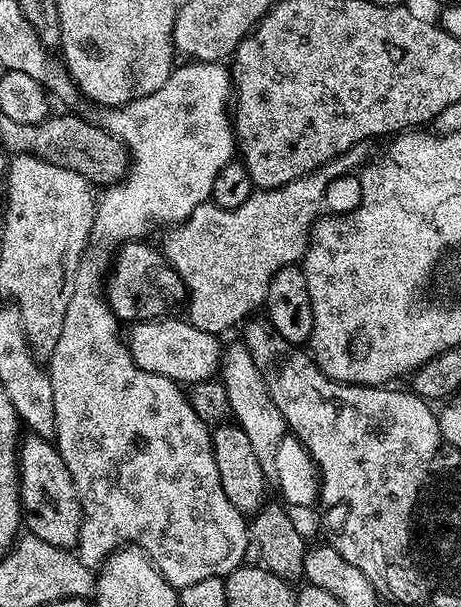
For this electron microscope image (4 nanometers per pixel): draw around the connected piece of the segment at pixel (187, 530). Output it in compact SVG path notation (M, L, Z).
M187 61L184 64L184 67L176 66L172 70L169 81L165 81L165 85L161 85L161 89L157 89L157 93L149 93L149 97L129 101L124 107L109 107L98 112L97 122L99 126L105 128L110 135L117 137L126 145L129 166L122 181L110 184L104 190L107 192L98 196L90 237L90 242L94 245L88 246L77 265L75 292L73 297L69 297L69 309L65 309L65 325L61 325L61 337L57 340L57 345L53 348L49 360L49 374L52 381L54 412L56 414L56 429L53 439L73 477L73 485L77 489L77 497L81 501L81 509L83 510L83 524L77 548L79 560L87 567L98 569L118 547L123 547L126 543L136 543L155 562L156 569L154 568L154 570L157 572L158 578L176 589L197 585L197 581L205 581L206 579L223 579L230 571L244 566L246 559L243 558L247 555L247 543L249 547L249 523L242 513L233 509L229 497L225 497L225 489L221 489L221 477L217 477L217 461L213 461L213 453L211 452L211 431L208 424L203 423L197 413L193 411L193 405L188 399L188 392L169 377L161 377L157 373L149 373L138 367L133 361L131 351L128 349L121 331L119 335L120 320L111 311L105 298L105 276L109 271L109 255L107 259L107 251L103 247L113 246L112 248L114 248L116 245L122 245L128 241L142 240L146 236L143 234L154 223L167 223L166 225L184 223L189 217L189 213L193 213L193 209L197 209L202 203L210 200L213 181L217 177L217 173L221 173L221 169L225 169L225 165L232 162L233 156L236 154L237 140L233 126L233 115L228 110L233 99L233 76L230 70L222 62L197 63Z

